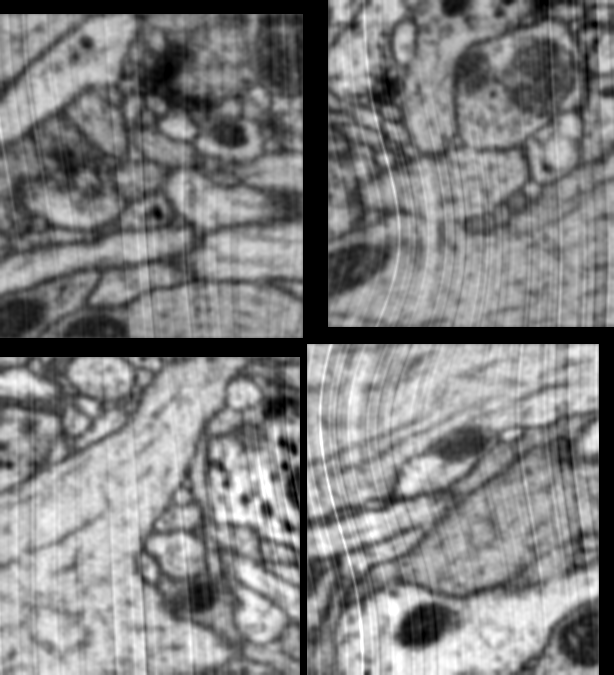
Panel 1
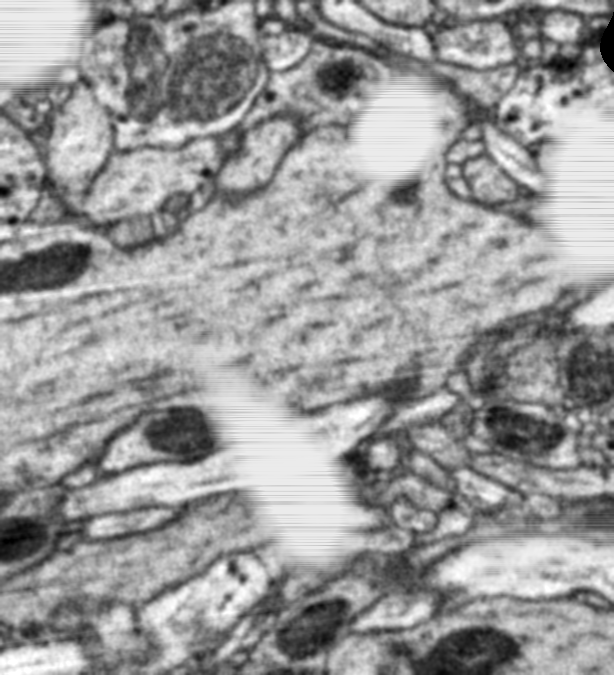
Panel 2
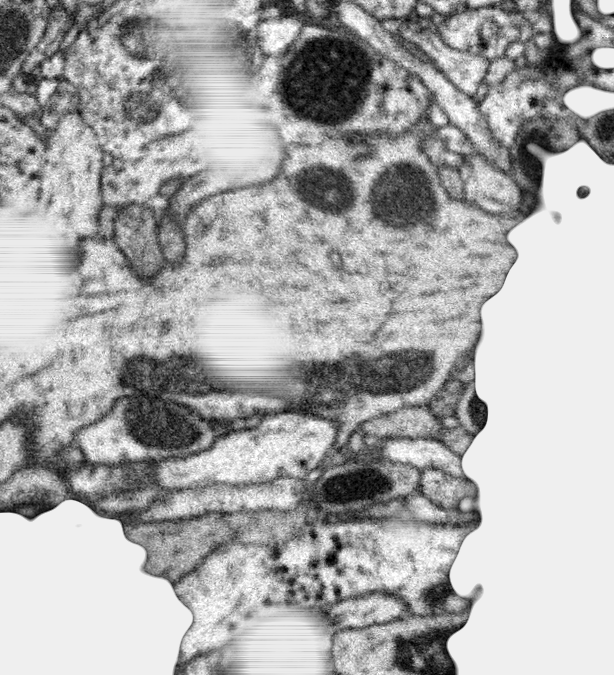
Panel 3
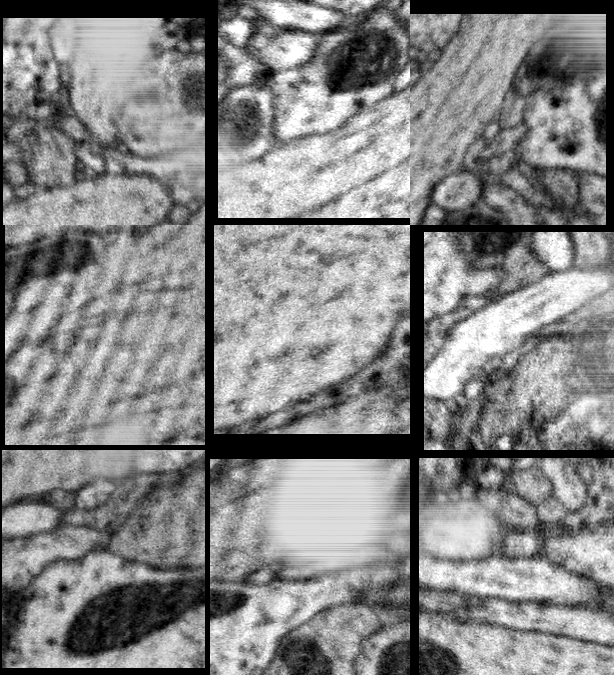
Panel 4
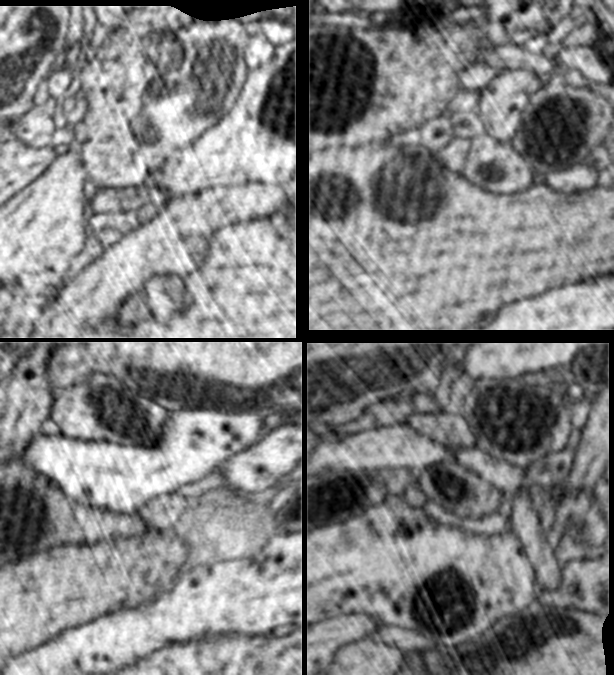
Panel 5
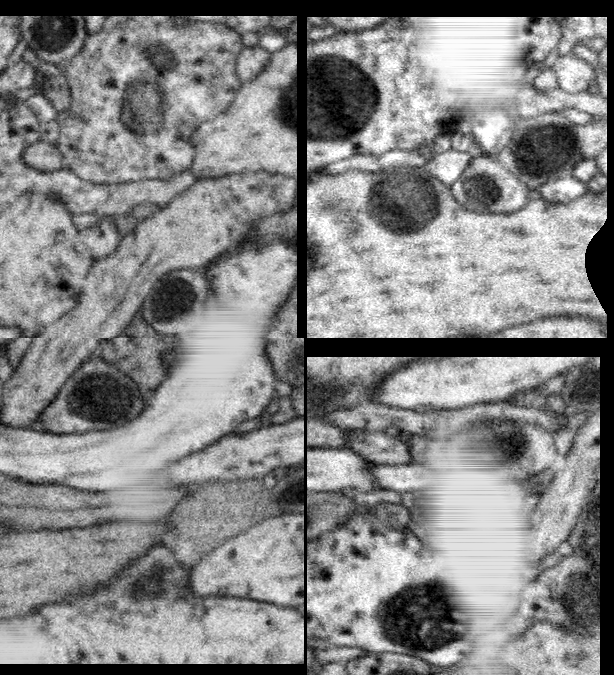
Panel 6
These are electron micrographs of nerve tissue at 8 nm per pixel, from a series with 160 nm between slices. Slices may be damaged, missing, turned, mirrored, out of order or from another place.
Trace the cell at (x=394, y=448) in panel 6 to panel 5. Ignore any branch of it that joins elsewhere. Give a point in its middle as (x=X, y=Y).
(x=449, y=429)

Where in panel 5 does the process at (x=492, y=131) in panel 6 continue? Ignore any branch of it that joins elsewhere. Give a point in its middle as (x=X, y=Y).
(x=502, y=107)

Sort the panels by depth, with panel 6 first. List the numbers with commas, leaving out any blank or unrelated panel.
6, 5, 3, 2, 1, 4

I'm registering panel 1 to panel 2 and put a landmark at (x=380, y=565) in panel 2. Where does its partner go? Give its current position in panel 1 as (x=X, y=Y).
(x=75, y=258)

